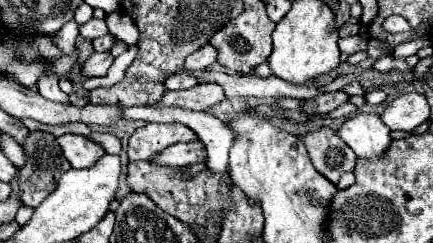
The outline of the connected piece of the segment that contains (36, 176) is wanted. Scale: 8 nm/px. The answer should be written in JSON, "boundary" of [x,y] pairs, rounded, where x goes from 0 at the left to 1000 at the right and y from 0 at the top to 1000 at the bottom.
{"boundary":[[[76,539],[53,588],[62,646],[58,687],[44,720],[48,827],[62,852],[90,852],[109,802],[127,786],[136,728],[164,695],[159,663],[136,621],[122,556],[99,539]]]}

